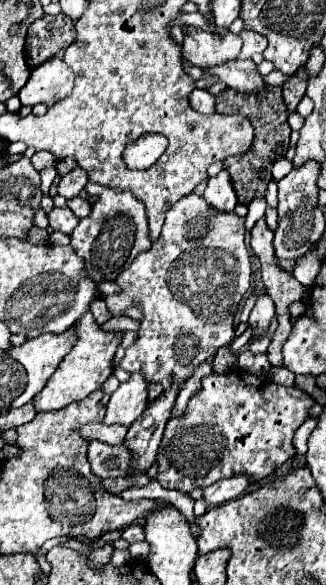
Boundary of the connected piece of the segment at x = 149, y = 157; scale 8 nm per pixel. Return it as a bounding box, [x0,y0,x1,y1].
[122,135,168,169]

